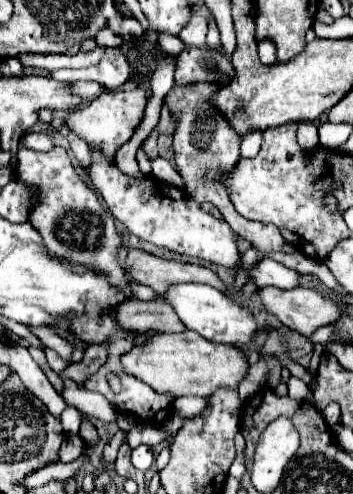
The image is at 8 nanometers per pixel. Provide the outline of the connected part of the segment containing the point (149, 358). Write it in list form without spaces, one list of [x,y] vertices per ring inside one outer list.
[[[186,330],[182,334],[158,334],[146,346],[134,348],[122,356],[122,368],[152,386],[160,394],[172,396],[212,396],[218,388],[236,390],[248,374],[246,354],[228,344],[212,344],[200,334]]]

